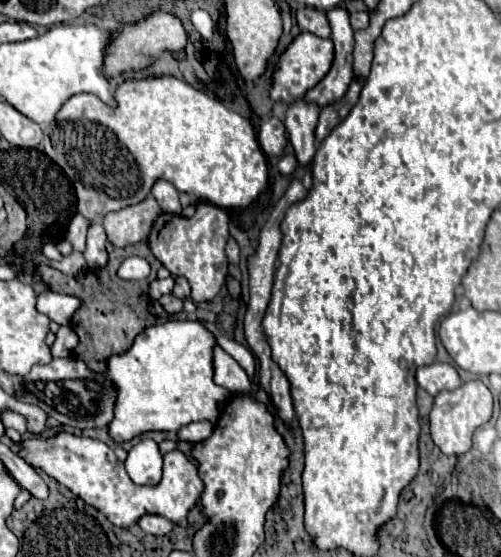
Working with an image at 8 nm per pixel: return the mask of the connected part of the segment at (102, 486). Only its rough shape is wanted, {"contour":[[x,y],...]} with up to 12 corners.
{"contour":[[87,436],[23,440],[21,458],[119,528],[145,514],[187,526],[203,482],[179,450],[137,486]]}

